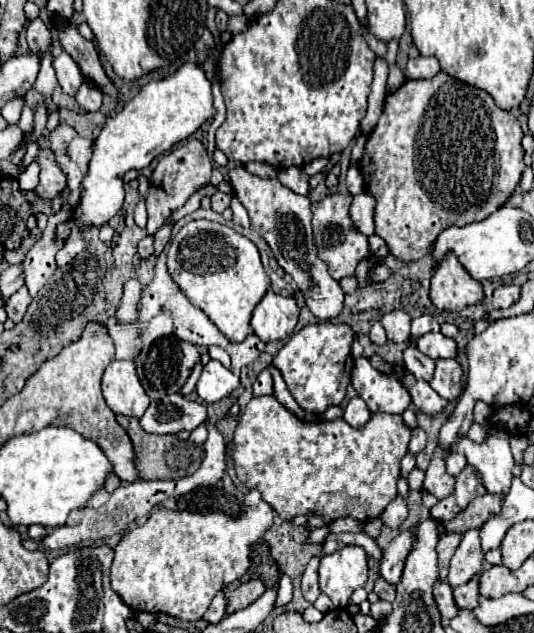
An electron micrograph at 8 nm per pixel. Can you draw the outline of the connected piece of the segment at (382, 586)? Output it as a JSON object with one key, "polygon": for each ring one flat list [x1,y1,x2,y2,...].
{"polygon":[[382,578,376,582,376,586,374,586,374,592,378,594,378,598,380,598,380,600,394,602,394,598,396,598,396,590,394,590,394,586,386,584]]}

